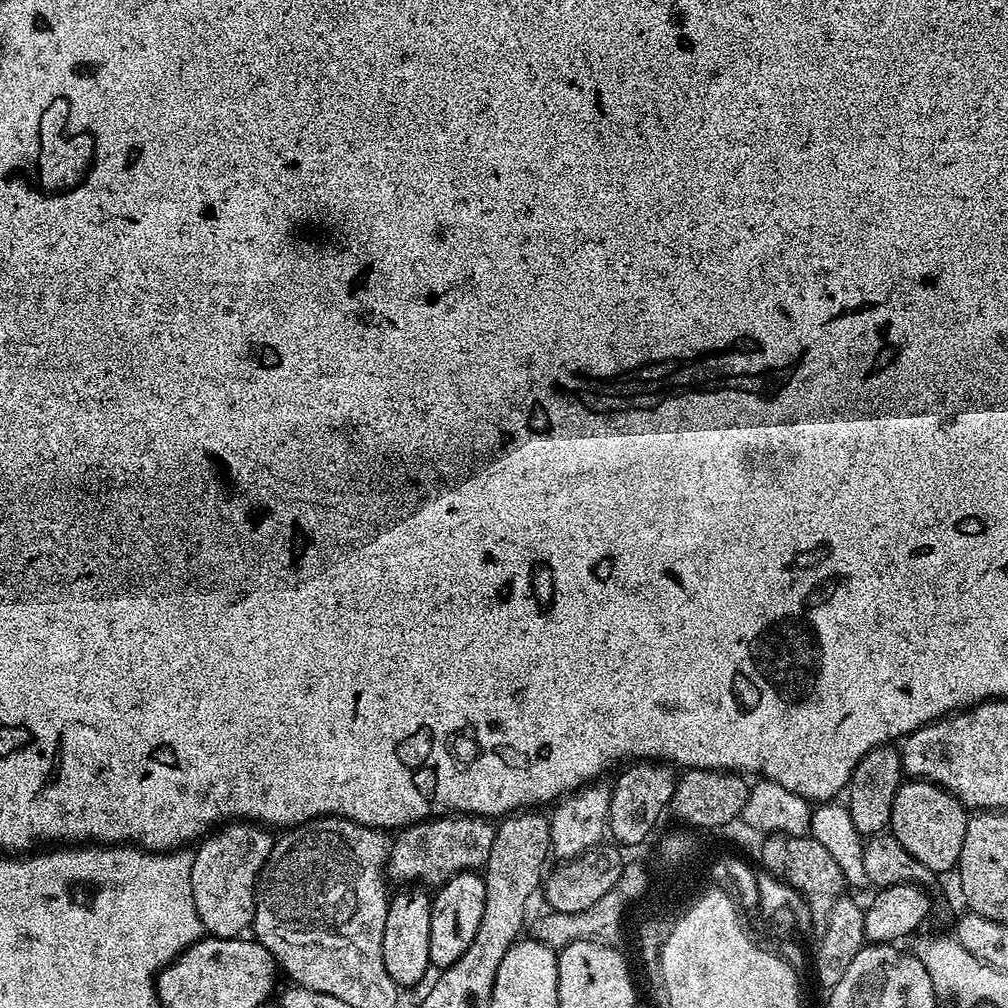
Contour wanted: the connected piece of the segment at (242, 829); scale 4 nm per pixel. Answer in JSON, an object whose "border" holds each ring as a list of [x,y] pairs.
{"border":[[[229,822],[199,841],[198,847],[192,852],[190,870],[190,886],[194,890],[194,906],[198,912],[208,918],[210,906],[228,902],[240,906],[244,916],[248,914],[250,904],[256,904],[250,902],[250,894],[257,893],[250,892],[250,886],[257,886],[260,872],[268,861],[274,843],[271,834],[267,827],[256,822]]]}

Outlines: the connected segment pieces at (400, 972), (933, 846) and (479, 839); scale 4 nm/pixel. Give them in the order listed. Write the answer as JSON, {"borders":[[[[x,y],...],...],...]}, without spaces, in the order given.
{"borders":[[[[404,886],[400,893],[393,895],[388,902],[386,914],[386,930],[382,934],[382,962],[386,962],[386,970],[401,989],[412,988],[427,972],[430,972],[430,918],[432,917],[432,896],[423,887]]],[[[908,778],[894,794],[888,828],[890,835],[900,843],[902,850],[906,850],[906,854],[910,854],[910,858],[922,862],[922,866],[929,868],[933,874],[940,874],[950,871],[951,868],[953,871],[959,865],[969,819],[969,809],[941,784]]],[[[468,813],[432,817],[411,824],[401,829],[392,840],[386,865],[387,877],[398,884],[439,887],[460,872],[481,869],[489,860],[495,837],[495,825],[487,817],[469,816]]]]}

